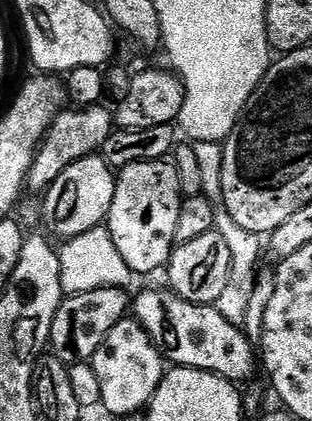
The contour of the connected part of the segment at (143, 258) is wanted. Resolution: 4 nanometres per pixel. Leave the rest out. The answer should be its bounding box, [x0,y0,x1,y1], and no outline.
[107,161,182,275]

